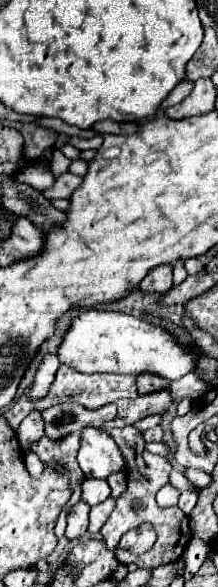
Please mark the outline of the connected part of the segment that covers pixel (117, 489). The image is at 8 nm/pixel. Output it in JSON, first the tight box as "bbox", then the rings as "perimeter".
{"bbox":[106,471,126,497],"perimeter":[[[120,471],[118,475],[112,475],[110,479],[106,479],[108,481],[108,485],[110,485],[110,489],[112,489],[112,495],[114,497],[118,497],[122,491],[124,491],[124,485],[126,485],[126,473],[124,471]]]}

